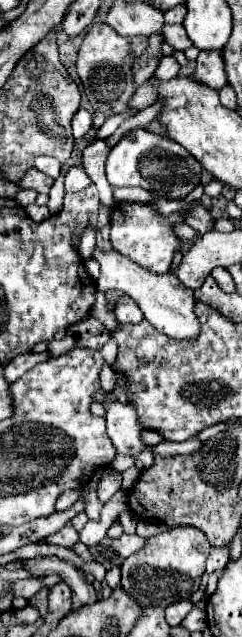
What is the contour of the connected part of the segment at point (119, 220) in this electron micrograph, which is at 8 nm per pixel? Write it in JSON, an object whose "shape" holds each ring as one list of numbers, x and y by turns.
{"shape":[[153,200,151,202,119,202,113,206,113,212,111,212,111,244,119,254,131,258,139,266,157,274,165,274,173,262,175,252,179,252,183,244,173,228,177,224,183,224,187,218,187,212,191,212,199,204,201,202,197,200,165,216,155,208]]}

